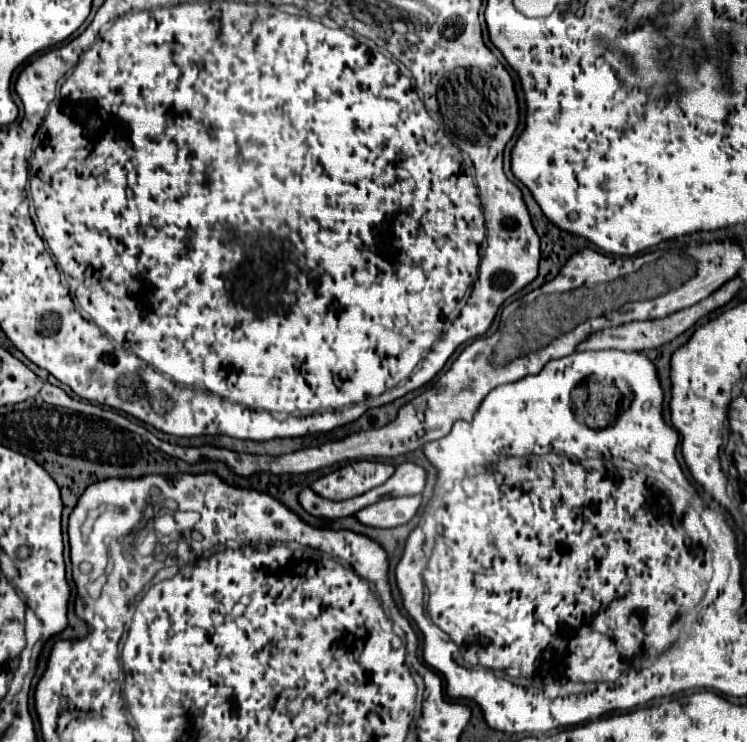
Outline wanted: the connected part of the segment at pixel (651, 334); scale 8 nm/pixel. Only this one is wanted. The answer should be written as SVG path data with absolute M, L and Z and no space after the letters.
M730 281L724 283L718 291L714 291L710 297L702 299L700 303L680 309L676 313L672 313L670 317L664 319L654 319L654 321L634 321L634 323L626 323L618 329L604 329L600 333L596 333L594 337L590 337L588 341L584 341L582 345L578 345L578 351L600 351L600 349L618 349L618 351L642 351L642 349L656 349L668 341L672 341L674 337L678 337L680 333L684 333L686 329L690 329L696 321L700 321L704 315L708 315L712 309L722 307L728 303L728 295L730 295Z

